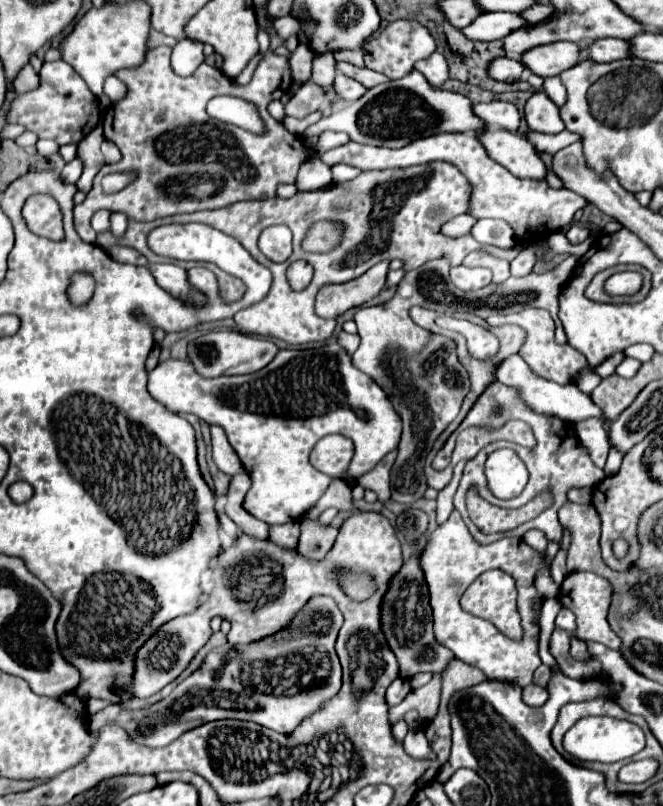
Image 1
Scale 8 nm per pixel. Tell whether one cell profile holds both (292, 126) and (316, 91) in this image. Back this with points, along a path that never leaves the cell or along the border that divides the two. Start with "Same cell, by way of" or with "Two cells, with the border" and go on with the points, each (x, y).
Two cells, with the border (286, 117), (301, 119), (306, 118), (309, 114), (312, 114), (313, 112), (322, 111)

